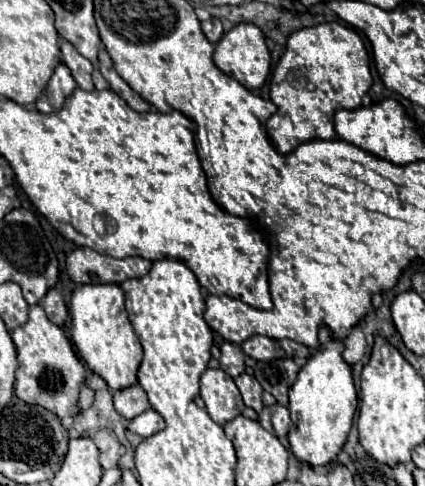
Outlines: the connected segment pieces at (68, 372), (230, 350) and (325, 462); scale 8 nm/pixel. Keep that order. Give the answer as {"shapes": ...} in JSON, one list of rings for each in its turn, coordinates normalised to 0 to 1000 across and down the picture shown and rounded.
{"shapes":[[[[73,630],[59,671],[31,679],[31,708],[40,716],[45,757],[35,765],[35,815],[64,831],[101,835],[129,848],[139,860],[181,856],[186,848],[186,798],[200,786],[200,757],[186,745],[153,683],[115,663],[101,634]]],[[[525,704],[520,712],[520,761],[534,765],[544,778],[558,778],[567,765],[576,765],[576,724],[567,720],[567,712],[548,708],[548,704]]],[[[769,671],[751,677],[755,716],[704,761],[699,786],[680,807],[680,848],[689,877],[675,893],[685,926],[708,959],[774,959],[807,926],[831,856],[840,844],[840,807],[831,794],[826,753],[802,737],[807,704],[784,700]]]]}

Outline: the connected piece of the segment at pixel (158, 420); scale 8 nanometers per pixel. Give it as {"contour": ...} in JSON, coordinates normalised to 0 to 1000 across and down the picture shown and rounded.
{"contour":[[[346,844],[346,848],[327,852],[327,856],[313,860],[308,872],[304,872],[304,885],[318,889],[318,893],[327,893],[327,897],[336,897],[336,901],[360,897],[365,889],[374,889],[374,885],[384,885],[384,881],[388,881],[388,864],[384,864],[379,852],[365,848],[365,844]]]}

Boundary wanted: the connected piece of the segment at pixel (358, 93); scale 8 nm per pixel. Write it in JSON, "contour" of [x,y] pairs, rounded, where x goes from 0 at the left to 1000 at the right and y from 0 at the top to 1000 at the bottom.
{"contour":[[[765,45],[689,66],[638,160],[638,206],[652,214],[652,230],[624,259],[652,313],[680,317],[708,292],[736,284],[779,288],[788,280],[784,235],[798,222],[849,218],[873,169],[868,111],[831,58]]]}

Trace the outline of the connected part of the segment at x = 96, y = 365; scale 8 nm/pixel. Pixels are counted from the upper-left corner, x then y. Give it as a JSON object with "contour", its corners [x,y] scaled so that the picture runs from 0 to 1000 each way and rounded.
{"contour":[[[228,584],[228,588],[186,588],[172,601],[162,646],[167,646],[167,700],[186,720],[205,753],[228,765],[266,807],[294,802],[322,790],[322,761],[336,741],[336,716],[318,691],[294,630],[289,601],[275,584]]]}

